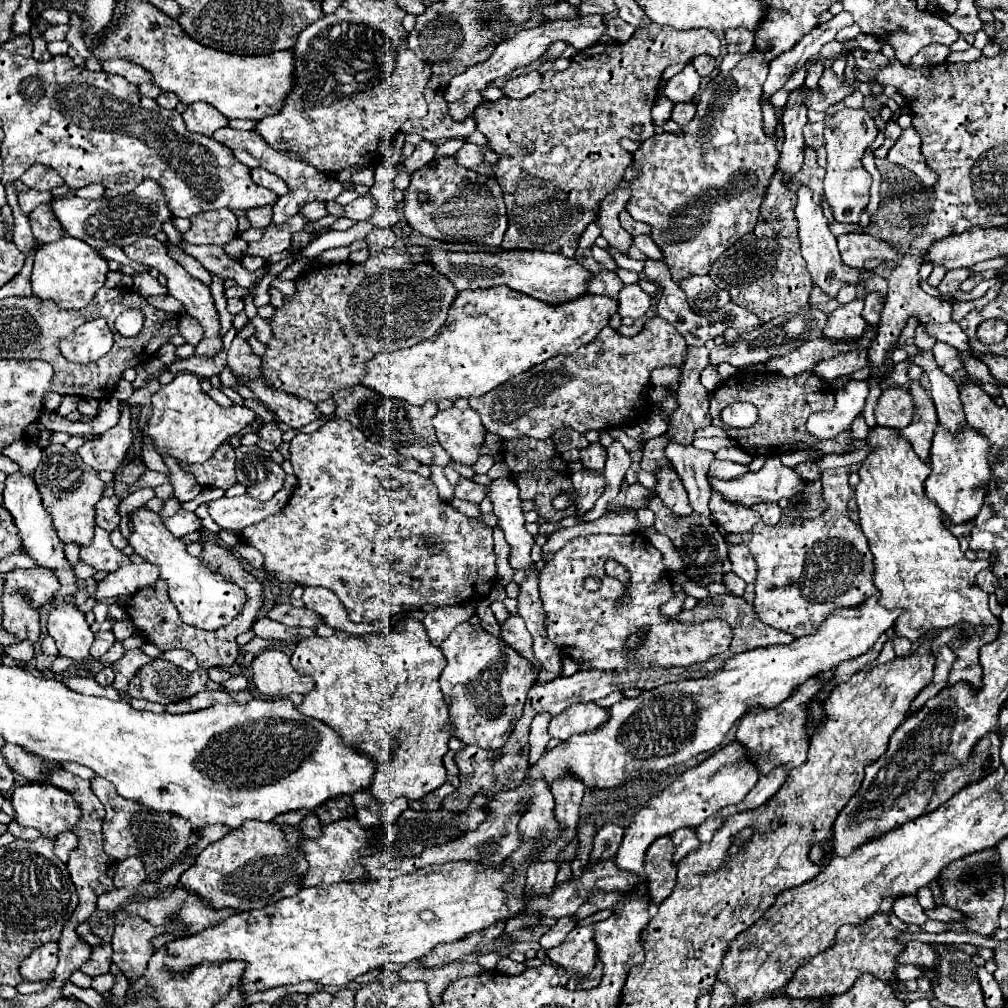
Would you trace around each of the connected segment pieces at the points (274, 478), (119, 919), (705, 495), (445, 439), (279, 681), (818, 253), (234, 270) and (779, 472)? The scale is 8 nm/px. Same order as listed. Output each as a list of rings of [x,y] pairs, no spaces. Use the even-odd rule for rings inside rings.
[[[239,446],[237,454],[237,482],[247,488],[255,500],[271,500],[283,488],[285,472],[275,464],[267,452],[255,446]]]
[[[115,916],[115,934],[111,940],[113,964],[117,964],[129,982],[135,982],[143,974],[153,956],[151,938],[157,932],[157,926],[139,920],[139,916]]]
[[[669,440],[665,446],[665,456],[677,470],[693,510],[701,516],[711,518],[709,514],[709,498],[711,498],[711,488],[707,484],[707,470],[709,464],[715,460],[715,456],[707,450],[699,450],[695,446],[685,446],[675,440]]]
[[[439,410],[433,420],[433,426],[437,430],[441,446],[447,450],[451,460],[465,466],[473,466],[479,460],[479,450],[485,442],[487,430],[483,428],[475,410]]]
[[[265,650],[259,656],[255,656],[255,660],[251,662],[251,680],[255,684],[255,688],[267,696],[267,698],[285,698],[289,694],[307,694],[313,690],[313,680],[299,676],[291,664],[289,664],[289,656],[281,650]]]
[[[799,186],[797,190],[797,206],[795,206],[795,218],[799,222],[799,240],[801,240],[801,256],[807,262],[807,270],[813,278],[813,284],[823,288],[823,292],[831,292],[831,296],[837,296],[837,292],[847,284],[863,284],[867,294],[877,294],[881,302],[885,302],[887,296],[887,280],[877,276],[871,270],[853,270],[841,262],[839,250],[837,250],[837,238],[829,230],[829,222],[823,216],[821,208],[821,196],[811,192],[807,186]]]
[[[181,242],[183,244],[183,252],[197,258],[211,274],[215,274],[219,280],[235,280],[239,286],[243,288],[251,288],[255,278],[263,278],[269,270],[257,270],[257,272],[249,272],[241,266],[241,262],[235,262],[231,260],[221,246],[193,246],[193,244],[187,244],[187,242]]]
[[[777,456],[767,458],[765,466],[759,472],[747,472],[745,476],[731,478],[731,480],[720,480],[711,477],[708,481],[711,488],[723,496],[723,500],[733,502],[733,504],[743,504],[743,506],[753,506],[753,504],[759,504],[759,502],[777,502],[781,498],[791,500],[791,496],[795,496],[795,492],[799,492],[799,488],[805,486],[805,480],[801,480],[795,474],[793,468],[783,466]]]

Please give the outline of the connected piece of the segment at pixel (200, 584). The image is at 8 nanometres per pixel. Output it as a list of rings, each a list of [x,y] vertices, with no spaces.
[[[137,508],[131,512],[131,522],[135,530],[131,532],[129,544],[141,558],[159,568],[159,578],[167,582],[169,598],[185,624],[201,630],[219,630],[239,614],[239,610],[247,602],[245,592],[237,584],[225,580],[221,574],[211,572],[201,558],[191,556],[187,552],[187,544],[181,538],[175,538],[171,536],[171,532],[167,532],[159,514],[149,512],[145,508]]]

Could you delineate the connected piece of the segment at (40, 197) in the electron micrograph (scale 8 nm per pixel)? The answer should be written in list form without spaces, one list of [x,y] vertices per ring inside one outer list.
[[[25,188],[19,192],[19,204],[25,214],[29,214],[35,206],[39,206],[43,202],[49,202],[51,198],[53,198],[51,192],[41,192],[41,190],[31,190],[31,188]]]

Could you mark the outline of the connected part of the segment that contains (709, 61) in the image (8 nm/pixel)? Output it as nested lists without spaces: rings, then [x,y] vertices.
[[[701,54],[701,56],[697,56],[697,58],[693,60],[693,66],[695,66],[695,70],[697,70],[703,78],[711,78],[711,74],[713,74],[715,68],[717,68],[717,62],[715,62],[711,56]]]

